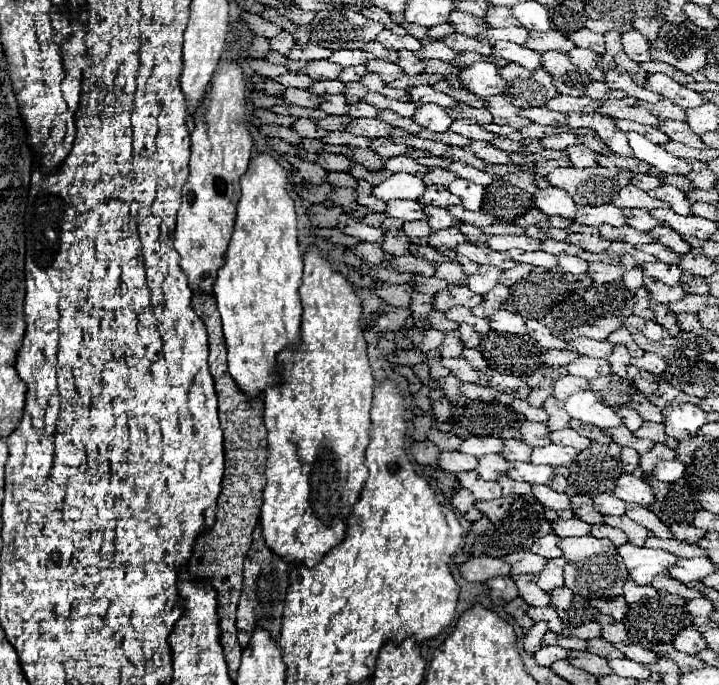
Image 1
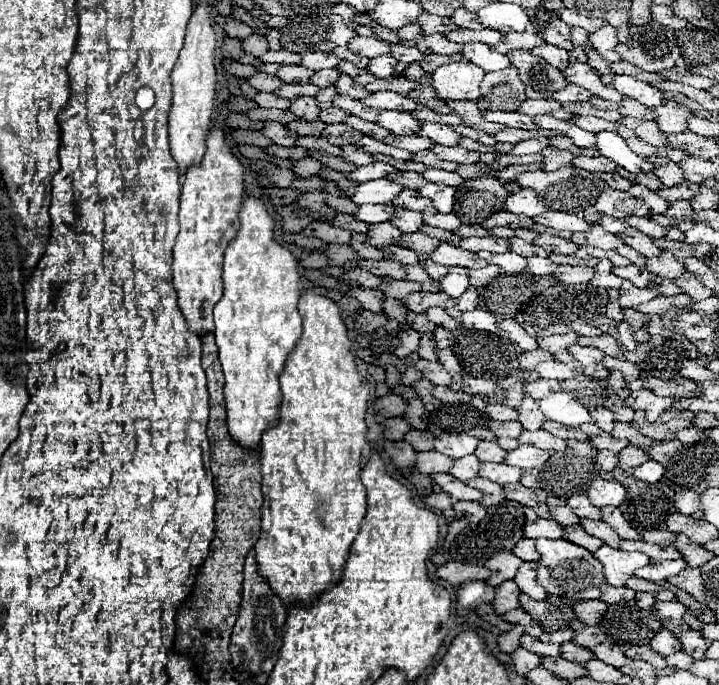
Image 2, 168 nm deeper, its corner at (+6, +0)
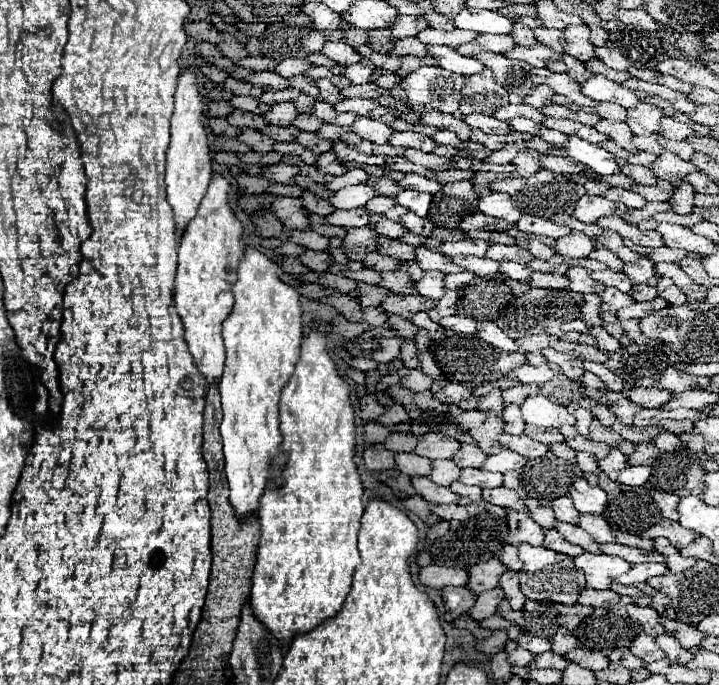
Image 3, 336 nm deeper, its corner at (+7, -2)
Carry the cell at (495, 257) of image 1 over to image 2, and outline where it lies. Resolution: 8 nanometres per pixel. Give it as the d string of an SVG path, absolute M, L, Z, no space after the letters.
M441 242L429 258L441 266L461 266L461 268L485 268L487 266L487 262L481 260L477 254L461 250L447 242Z

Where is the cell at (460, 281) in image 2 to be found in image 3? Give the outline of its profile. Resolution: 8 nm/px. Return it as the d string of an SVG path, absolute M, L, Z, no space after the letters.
M426 272L426 276L420 282L416 282L418 294L432 298L432 300L440 300L446 294L444 278L446 278L446 274L442 274L442 272Z

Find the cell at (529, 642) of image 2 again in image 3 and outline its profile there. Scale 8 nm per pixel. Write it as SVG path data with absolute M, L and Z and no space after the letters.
M508 642L506 644L506 652L508 652L508 660L514 666L528 666L536 658L536 654L532 654L530 650L524 650L522 646L518 646L518 642Z

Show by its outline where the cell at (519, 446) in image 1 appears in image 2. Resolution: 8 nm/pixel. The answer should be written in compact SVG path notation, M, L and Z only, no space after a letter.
M491 440L491 442L481 442L479 444L479 448L475 450L475 456L481 460L481 462L503 462L503 458L505 458L505 450L499 446L499 444L495 444L495 440Z

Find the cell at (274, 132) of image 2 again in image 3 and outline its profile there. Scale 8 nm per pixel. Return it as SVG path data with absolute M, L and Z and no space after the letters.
M246 128L246 130L238 136L238 140L244 142L244 144L248 144L252 150L256 150L256 152L260 152L260 154L272 152L272 148L274 148L274 144L276 144L270 136L262 134L262 132L254 130L254 128Z

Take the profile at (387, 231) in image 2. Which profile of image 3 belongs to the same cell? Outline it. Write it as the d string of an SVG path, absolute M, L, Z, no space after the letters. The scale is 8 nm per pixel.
M370 226L366 228L350 228L344 236L344 248L350 260L362 260L368 252L374 252L378 246L378 234Z

